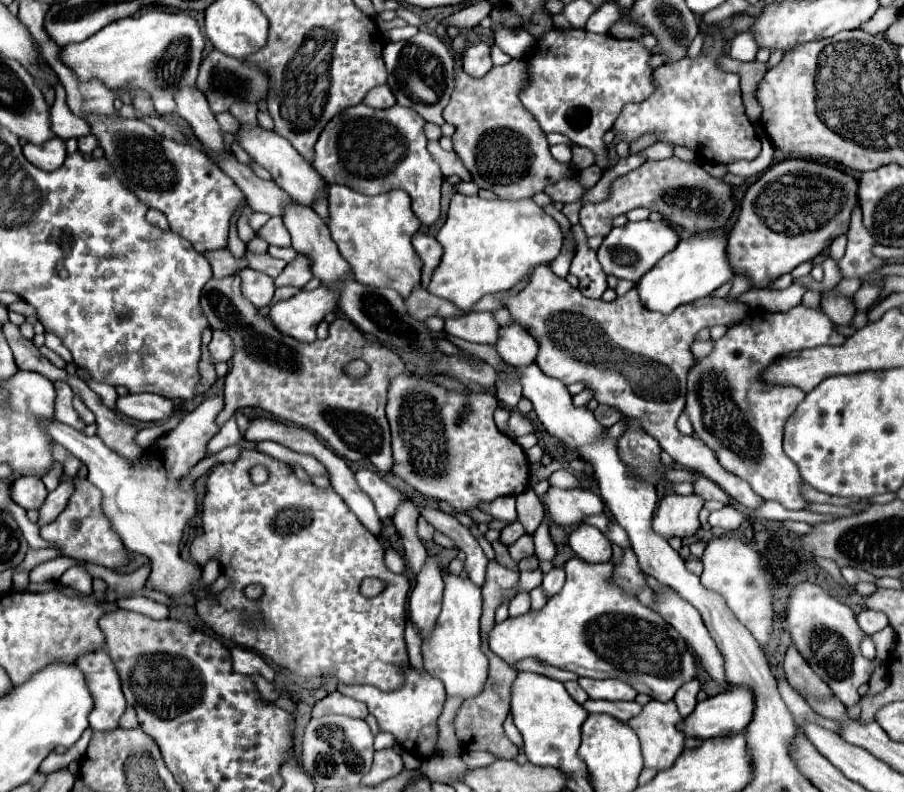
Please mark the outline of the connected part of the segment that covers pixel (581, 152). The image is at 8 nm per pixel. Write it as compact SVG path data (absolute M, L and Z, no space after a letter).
M572 145L572 153L574 153L572 161L576 163L578 169L586 169L586 167L590 167L590 165L596 163L596 155L594 155L594 151L590 151L588 147Z

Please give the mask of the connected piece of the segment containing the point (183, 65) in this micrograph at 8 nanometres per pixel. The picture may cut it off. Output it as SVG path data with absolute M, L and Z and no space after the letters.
M158 7L144 9L136 13L134 17L126 17L120 21L114 21L88 37L82 43L70 43L62 47L60 59L64 65L68 65L72 71L78 73L82 81L88 81L92 77L100 79L108 89L130 89L130 87L140 87L152 95L154 107L158 113L172 113L176 109L174 103L174 91L176 87L186 87L196 83L198 75L198 65L202 61L202 51L204 51L204 35L196 23L196 19L188 11L166 11Z

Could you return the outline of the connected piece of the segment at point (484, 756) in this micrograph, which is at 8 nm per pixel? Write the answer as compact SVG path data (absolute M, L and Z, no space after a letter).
M476 751L476 753L460 753L460 757L464 759L464 763L472 769L472 767L482 767L492 763L496 757L492 753L484 753L484 751Z

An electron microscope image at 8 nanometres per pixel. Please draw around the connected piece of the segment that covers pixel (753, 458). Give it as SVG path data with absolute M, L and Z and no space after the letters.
M796 305L784 313L772 313L766 309L752 309L748 319L728 327L728 333L714 341L714 349L710 355L698 359L694 367L688 371L688 393L686 393L686 415L694 427L694 435L702 439L718 457L720 465L748 481L752 489L764 497L782 503L786 509L804 509L808 503L800 495L800 473L798 467L784 455L782 437L788 415L796 409L796 405L804 399L804 391L792 385L772 385L764 383L764 371L782 355L802 349L812 349L820 345L842 345L846 341L844 335L834 331L834 323L820 309L810 309L804 305Z

